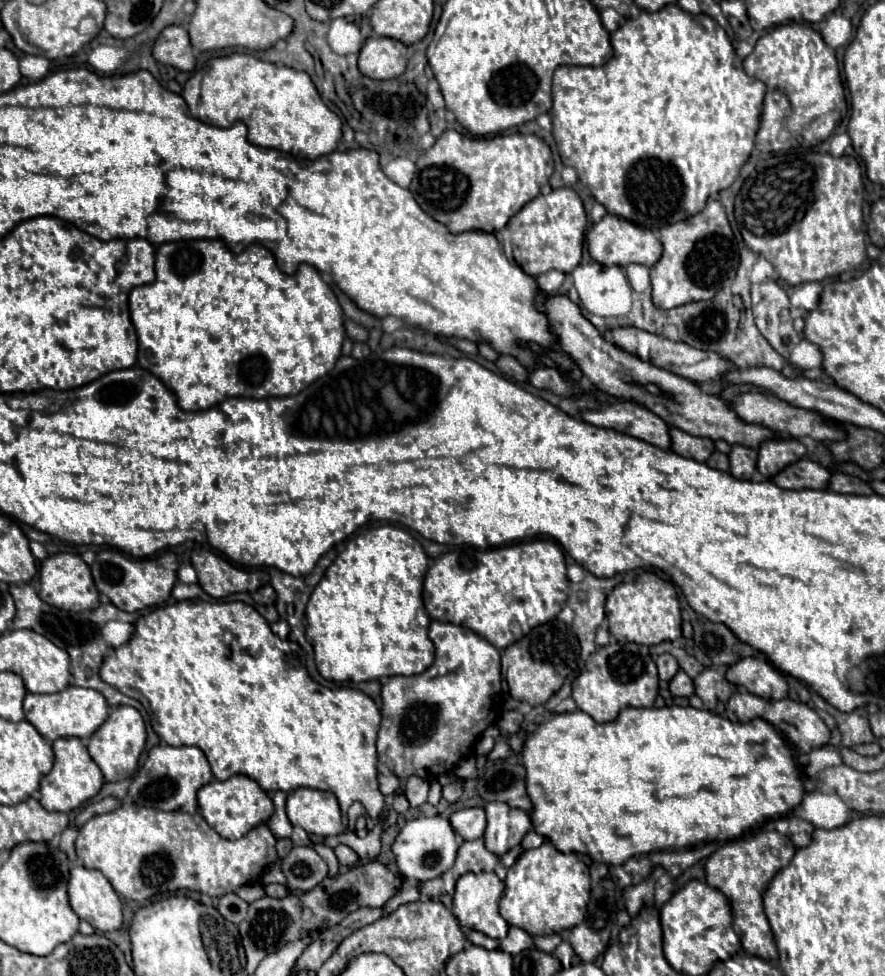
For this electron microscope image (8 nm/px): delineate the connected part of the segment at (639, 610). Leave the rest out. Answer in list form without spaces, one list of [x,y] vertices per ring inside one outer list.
[[[642,572],[632,582],[618,584],[608,594],[605,612],[610,622],[610,634],[622,645],[636,642],[652,646],[664,640],[678,640],[682,636],[682,616],[676,588],[672,582],[662,580],[654,572]]]

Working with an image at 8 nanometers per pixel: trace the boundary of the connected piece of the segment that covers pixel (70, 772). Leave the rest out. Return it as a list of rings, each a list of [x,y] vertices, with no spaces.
[[[58,738],[52,744],[52,750],[54,766],[40,782],[40,804],[50,812],[72,812],[100,792],[104,776],[98,764],[90,758],[86,746],[78,738]]]

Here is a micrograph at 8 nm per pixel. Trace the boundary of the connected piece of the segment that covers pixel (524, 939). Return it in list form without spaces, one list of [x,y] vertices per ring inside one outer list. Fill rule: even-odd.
[[[510,928],[508,930],[508,936],[502,938],[502,940],[496,940],[494,944],[496,948],[504,950],[504,952],[510,952],[510,954],[518,954],[522,950],[528,950],[532,946],[532,936],[520,928]]]

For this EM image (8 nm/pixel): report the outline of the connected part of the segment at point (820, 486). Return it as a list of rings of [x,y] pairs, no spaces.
[[[802,458],[796,464],[790,464],[786,470],[782,470],[780,474],[776,474],[772,480],[776,486],[784,488],[784,490],[826,490],[830,484],[832,474],[820,466],[814,460]]]

